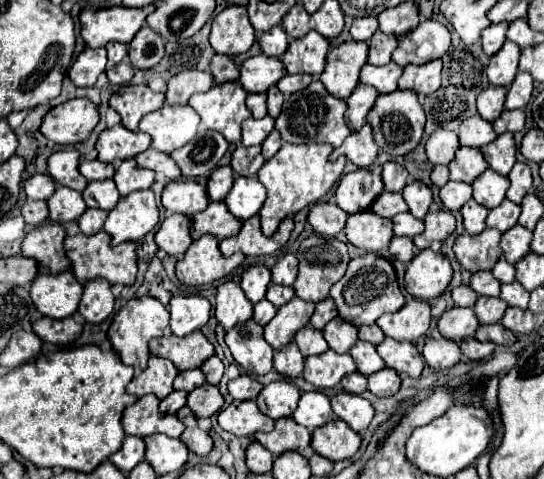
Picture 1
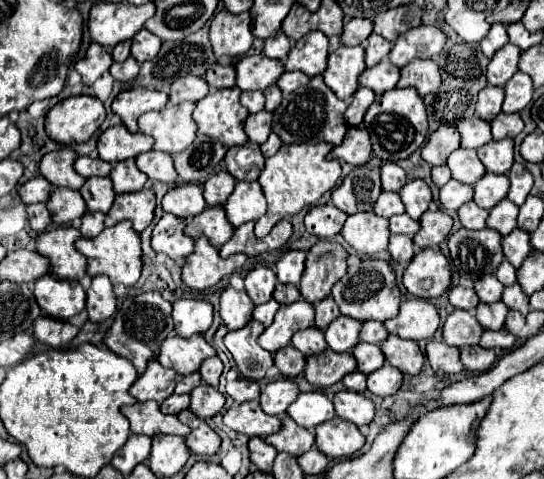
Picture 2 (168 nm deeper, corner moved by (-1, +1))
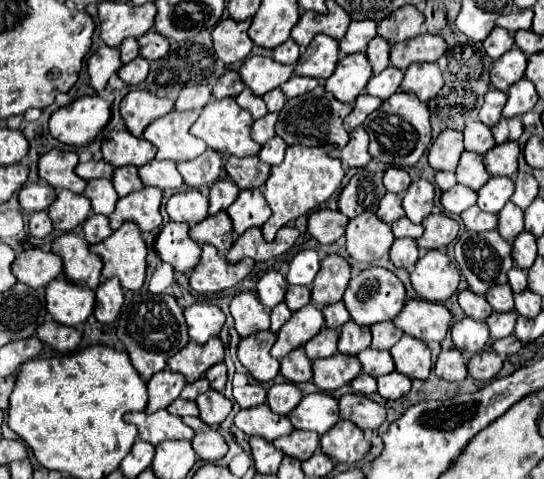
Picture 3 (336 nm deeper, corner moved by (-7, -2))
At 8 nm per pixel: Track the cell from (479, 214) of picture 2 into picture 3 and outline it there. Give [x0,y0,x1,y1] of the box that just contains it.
[461,206,497,232]

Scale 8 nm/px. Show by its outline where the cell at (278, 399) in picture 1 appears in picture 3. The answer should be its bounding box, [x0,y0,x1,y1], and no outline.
[267,384,301,414]

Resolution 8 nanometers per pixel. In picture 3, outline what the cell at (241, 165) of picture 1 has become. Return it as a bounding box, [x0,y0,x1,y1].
[225,156,271,188]

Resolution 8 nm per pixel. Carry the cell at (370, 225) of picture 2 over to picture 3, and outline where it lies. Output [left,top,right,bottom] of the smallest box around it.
[345,212,395,264]

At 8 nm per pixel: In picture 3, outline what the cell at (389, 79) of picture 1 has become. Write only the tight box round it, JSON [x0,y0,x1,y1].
[367,66,403,100]

